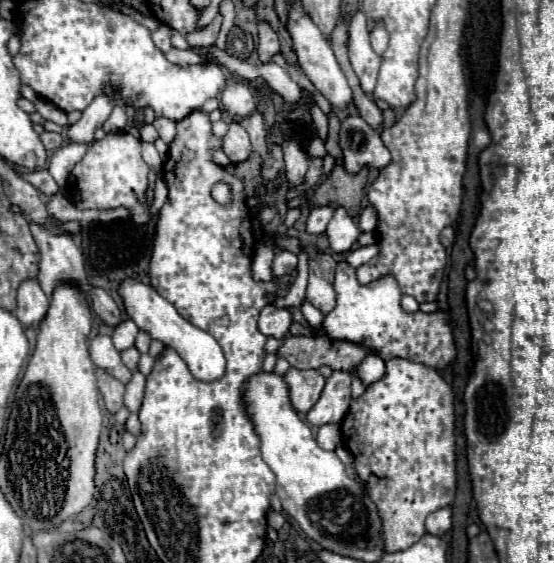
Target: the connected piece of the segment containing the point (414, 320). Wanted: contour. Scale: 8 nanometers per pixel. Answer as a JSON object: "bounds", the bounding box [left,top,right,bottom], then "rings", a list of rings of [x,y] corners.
{"bounds":[323,261,455,369],"rings":[[[343,261],[335,269],[333,287],[337,293],[337,305],[323,319],[323,331],[329,339],[365,345],[379,353],[385,361],[403,357],[435,369],[445,369],[455,359],[455,343],[447,313],[405,313],[399,303],[401,289],[393,277],[387,275],[369,285],[359,285],[355,269]]]}

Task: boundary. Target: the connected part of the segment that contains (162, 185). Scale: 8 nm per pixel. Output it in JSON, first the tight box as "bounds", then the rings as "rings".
{"bounds":[150,177,168,215],"rings":[[[158,177],[155,183],[154,199],[150,206],[151,215],[155,215],[159,212],[161,207],[165,204],[168,199],[168,188],[166,182],[162,177]]]}

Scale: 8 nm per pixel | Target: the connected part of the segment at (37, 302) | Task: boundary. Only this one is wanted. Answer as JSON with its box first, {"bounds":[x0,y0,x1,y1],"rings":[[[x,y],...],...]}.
{"bounds":[15,279,49,327],"rings":[[[35,279],[25,281],[17,291],[17,309],[15,317],[21,321],[23,327],[35,327],[43,321],[49,309],[49,299],[41,291]]]}

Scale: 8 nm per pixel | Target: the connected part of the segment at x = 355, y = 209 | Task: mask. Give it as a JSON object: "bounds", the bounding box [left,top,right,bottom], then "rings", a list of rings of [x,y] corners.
{"bounds":[309,165,367,217],"rings":[[[335,165],[331,175],[313,191],[309,207],[343,207],[351,217],[357,217],[361,211],[361,197],[367,185],[367,169],[357,175],[347,173],[341,165]]]}

